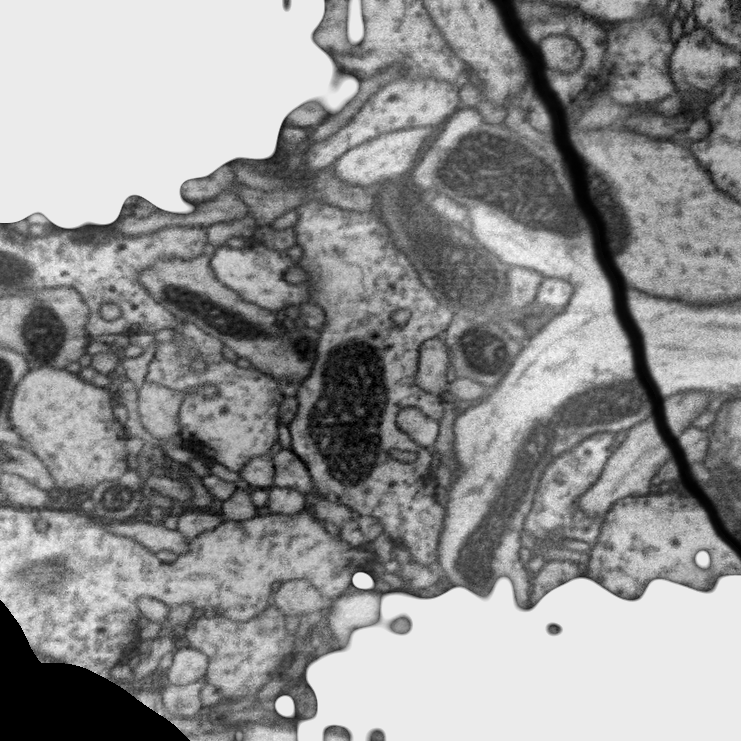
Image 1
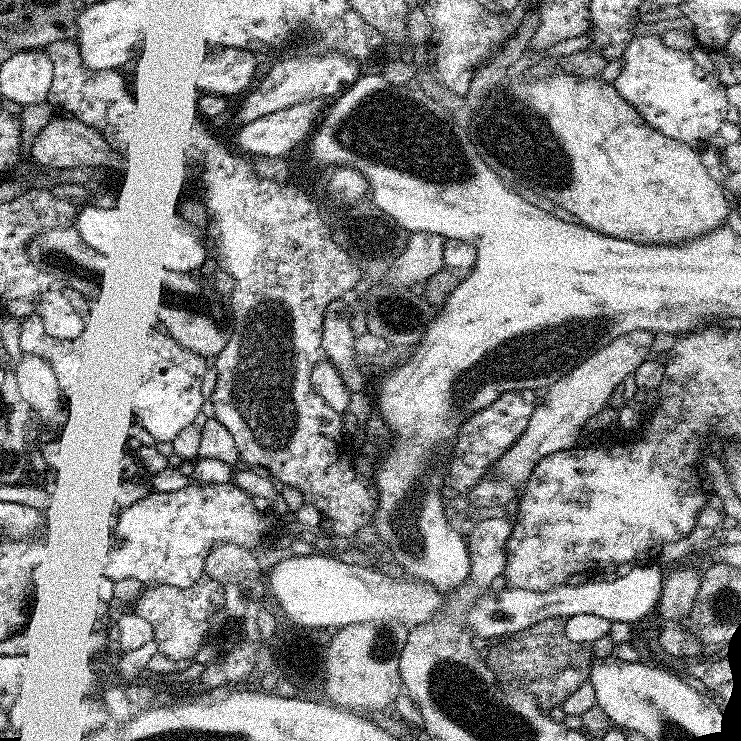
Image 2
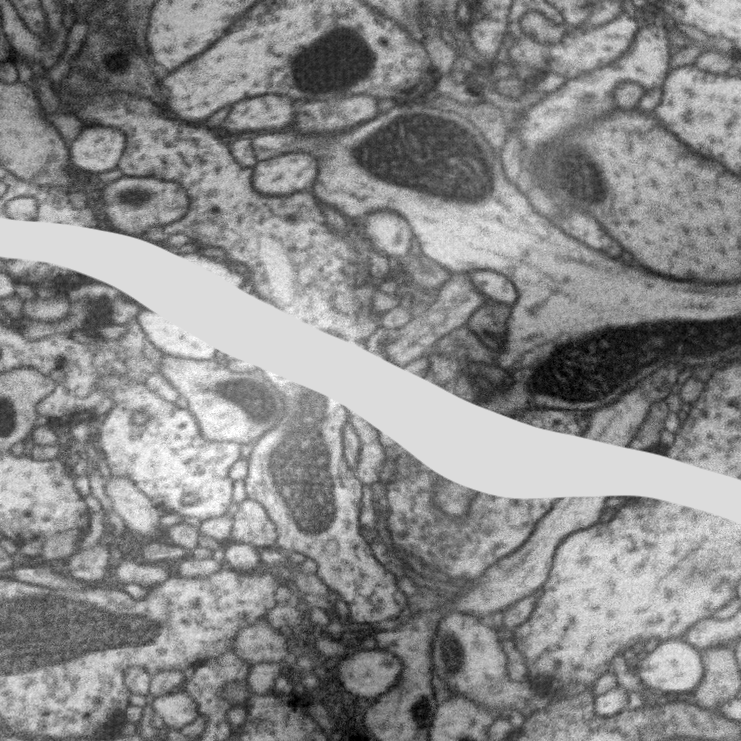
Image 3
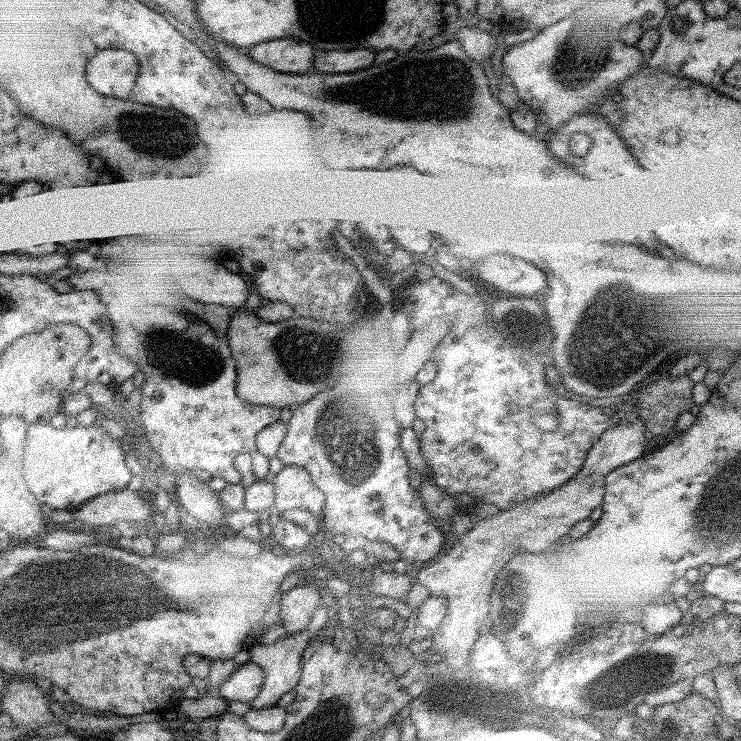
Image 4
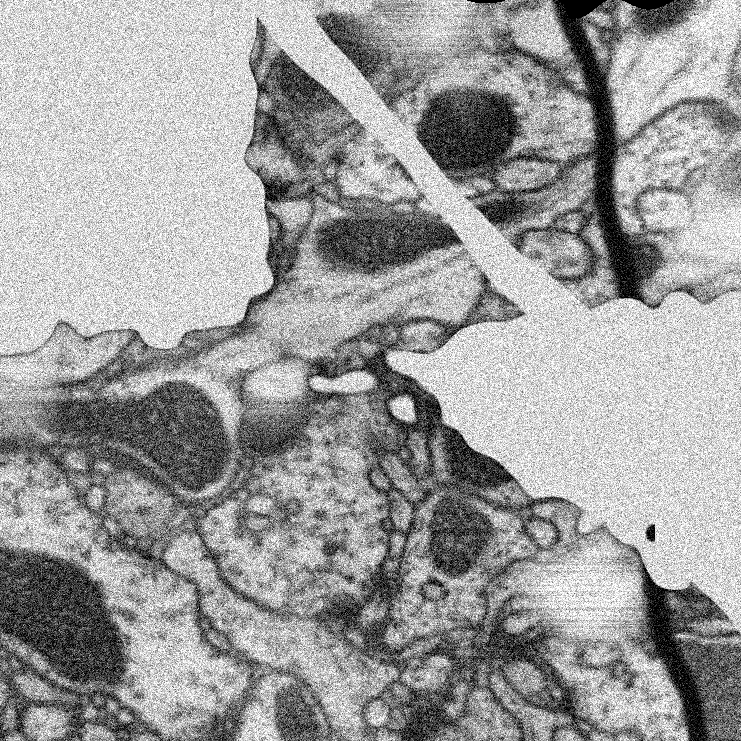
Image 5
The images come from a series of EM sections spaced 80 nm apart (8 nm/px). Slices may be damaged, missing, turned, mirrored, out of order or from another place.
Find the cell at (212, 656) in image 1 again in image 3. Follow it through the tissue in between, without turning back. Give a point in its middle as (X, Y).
(205, 687)

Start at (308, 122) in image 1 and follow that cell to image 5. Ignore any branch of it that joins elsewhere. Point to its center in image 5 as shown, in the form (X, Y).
(520, 175)

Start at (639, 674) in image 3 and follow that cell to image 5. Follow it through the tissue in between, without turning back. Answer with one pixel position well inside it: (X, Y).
(42, 724)

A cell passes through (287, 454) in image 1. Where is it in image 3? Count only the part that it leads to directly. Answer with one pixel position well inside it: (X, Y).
(251, 526)

